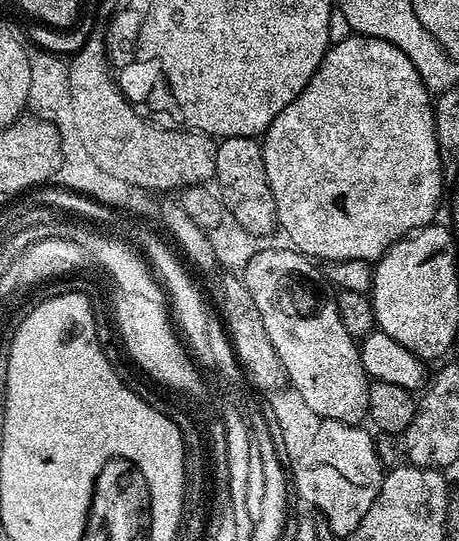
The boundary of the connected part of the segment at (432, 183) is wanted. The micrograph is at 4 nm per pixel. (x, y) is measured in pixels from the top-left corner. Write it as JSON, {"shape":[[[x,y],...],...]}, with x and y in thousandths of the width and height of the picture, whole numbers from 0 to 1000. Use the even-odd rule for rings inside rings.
{"shape":[[[765,65],[745,76],[723,78],[686,139],[678,139],[669,161],[660,161],[649,179],[625,190],[625,198],[617,198],[608,213],[599,213],[569,261],[573,309],[582,316],[582,338],[590,346],[590,360],[603,384],[603,416],[621,421],[621,431],[630,436],[627,451],[647,466],[662,468],[667,475],[699,486],[756,479],[791,479],[813,486],[876,438],[889,438],[891,433],[924,423],[928,416],[946,414],[950,401],[943,399],[950,397],[952,377],[961,372],[961,288],[965,288],[948,242],[946,192],[939,168],[922,153],[913,131],[904,131],[904,116],[895,116],[895,109],[887,109],[887,102],[869,94],[869,87],[834,72],[784,65]]]}

